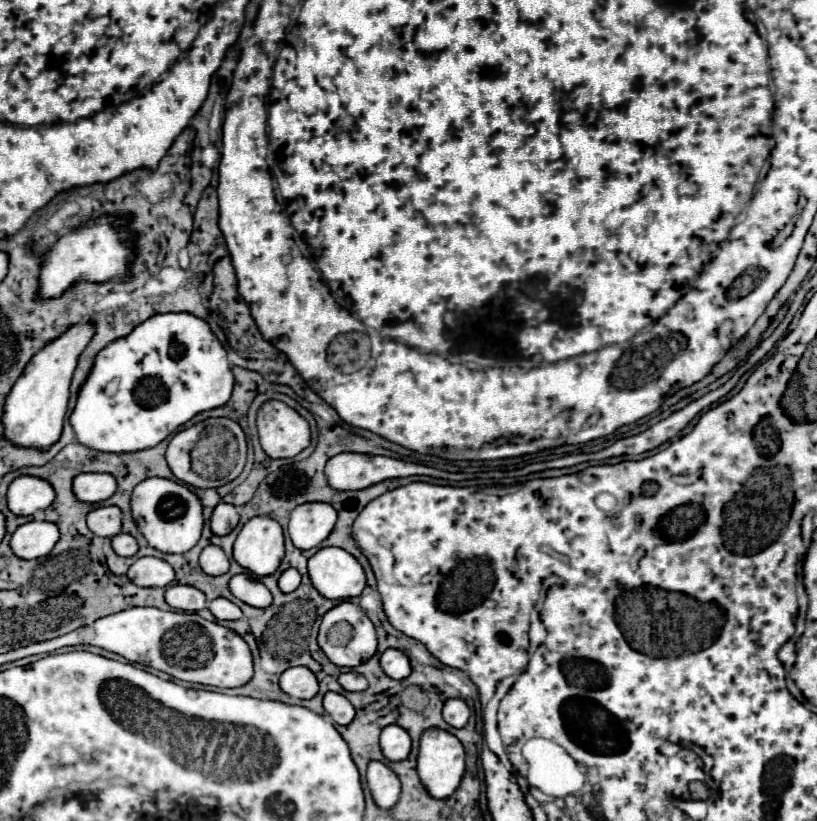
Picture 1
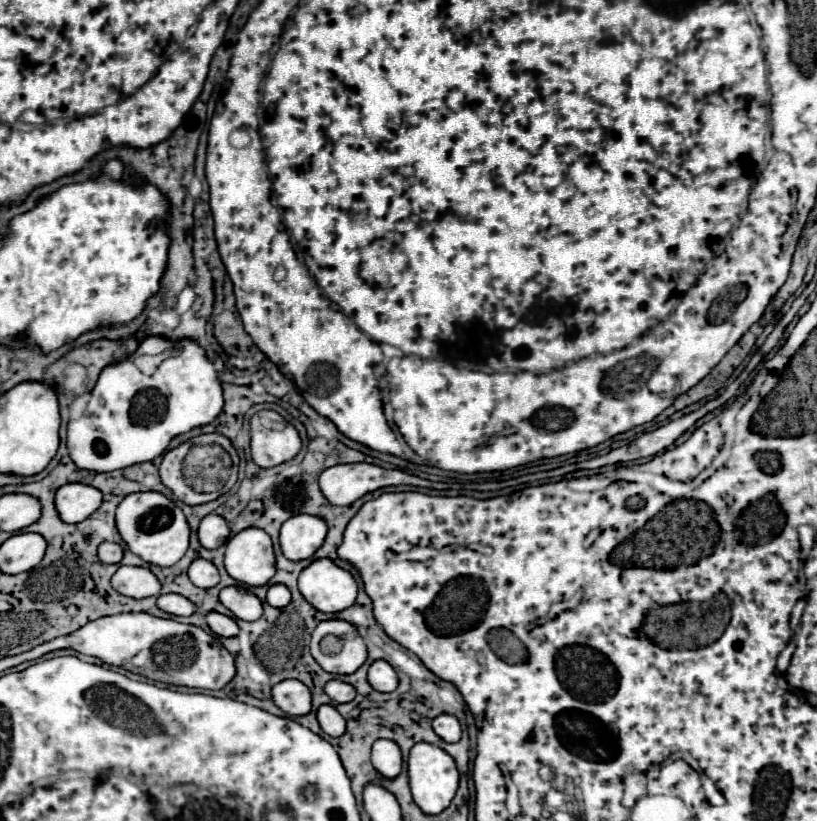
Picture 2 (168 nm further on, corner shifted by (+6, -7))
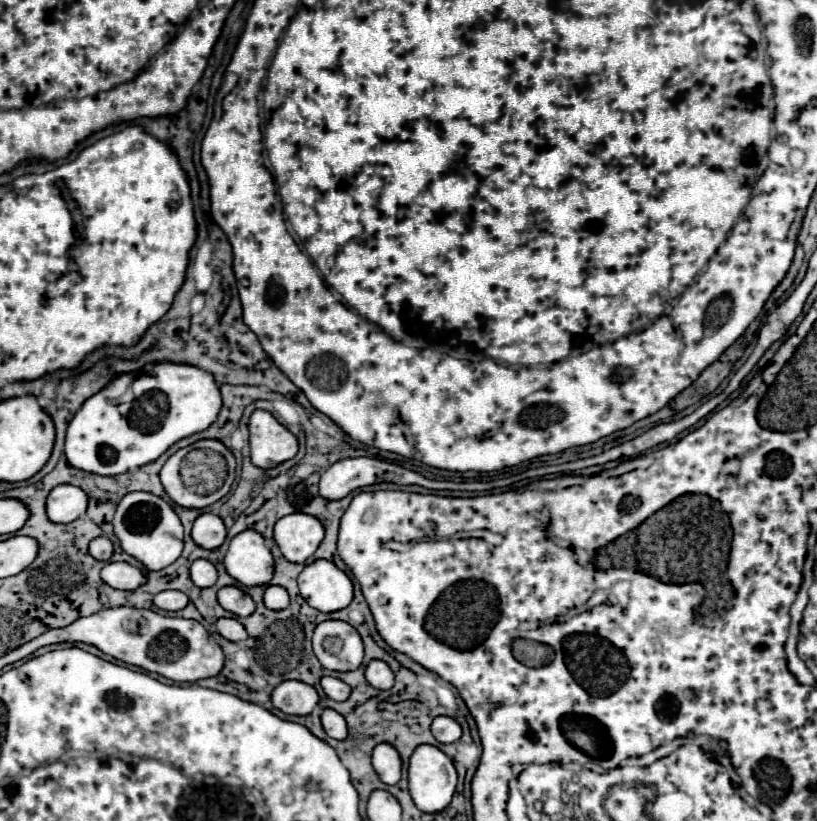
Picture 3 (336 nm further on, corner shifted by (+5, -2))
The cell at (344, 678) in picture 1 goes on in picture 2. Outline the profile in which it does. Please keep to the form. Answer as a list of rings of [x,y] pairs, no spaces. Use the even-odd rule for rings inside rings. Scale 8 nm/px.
[[[328,681],[324,691],[334,703],[350,703],[356,697],[356,689],[344,681]]]

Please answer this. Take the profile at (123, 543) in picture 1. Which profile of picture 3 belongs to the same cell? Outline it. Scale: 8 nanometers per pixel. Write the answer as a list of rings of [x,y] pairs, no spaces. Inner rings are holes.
[[[99,536],[95,538],[91,544],[89,544],[89,554],[97,560],[103,560],[103,562],[109,562],[111,556],[115,554],[115,546],[113,542],[107,538],[107,536]]]

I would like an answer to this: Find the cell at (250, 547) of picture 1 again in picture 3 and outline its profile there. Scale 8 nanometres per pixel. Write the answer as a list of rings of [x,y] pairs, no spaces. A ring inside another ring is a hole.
[[[245,530],[231,540],[225,568],[245,586],[267,586],[273,578],[273,554],[259,532]]]

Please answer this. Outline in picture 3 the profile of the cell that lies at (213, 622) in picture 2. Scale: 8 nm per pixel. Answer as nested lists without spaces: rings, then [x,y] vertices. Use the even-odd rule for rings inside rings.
[[[219,618],[217,624],[215,624],[215,628],[217,628],[217,632],[219,632],[223,638],[227,638],[227,640],[231,640],[231,642],[241,642],[241,640],[247,638],[245,628],[243,628],[235,618]]]

